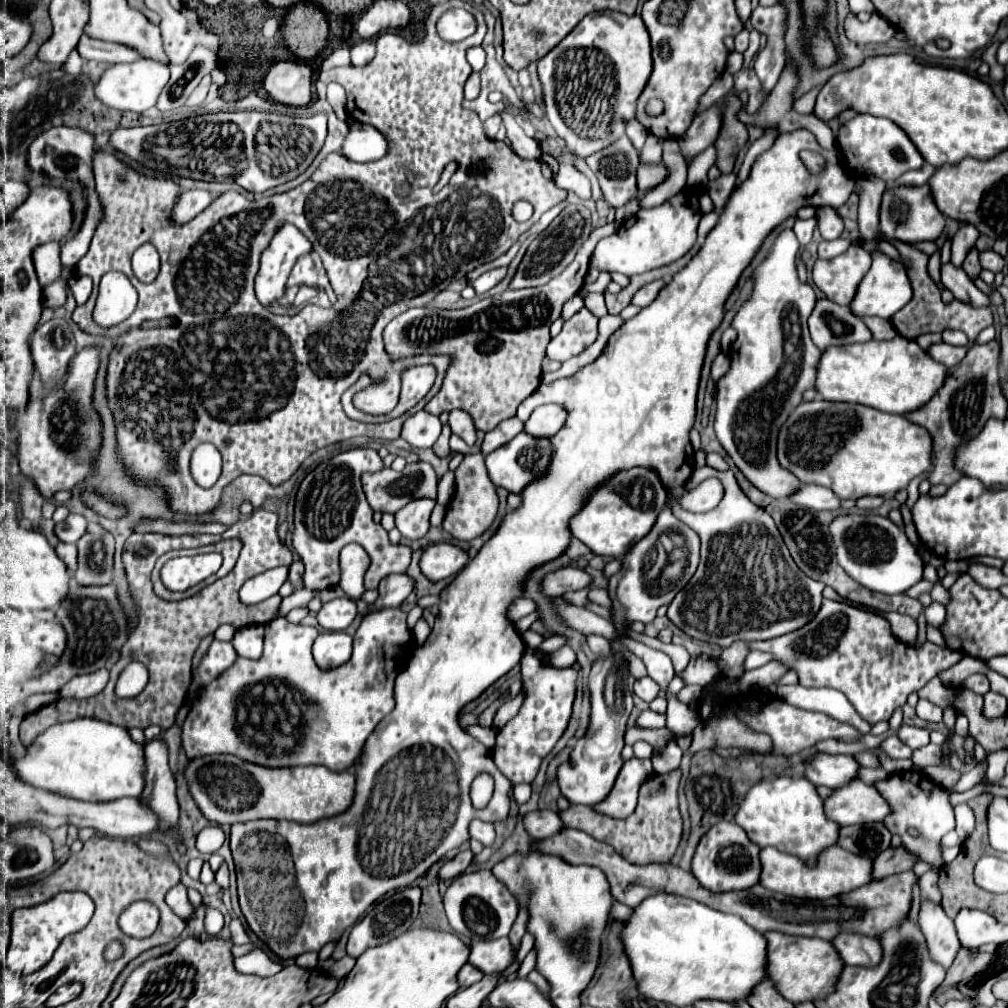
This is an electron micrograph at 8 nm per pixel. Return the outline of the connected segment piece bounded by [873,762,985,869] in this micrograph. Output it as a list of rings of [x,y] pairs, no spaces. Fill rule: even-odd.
[[[985,762],[983,764],[975,764],[973,768],[969,768],[969,772],[965,772],[959,782],[951,788],[943,788],[939,784],[935,784],[933,780],[929,780],[927,774],[923,774],[923,770],[907,770],[907,772],[893,772],[889,774],[885,780],[875,782],[873,786],[879,790],[879,794],[889,802],[891,814],[883,820],[883,824],[887,826],[887,830],[891,834],[897,834],[901,838],[901,844],[907,852],[917,855],[921,861],[932,864],[935,868],[940,869],[943,866],[941,853],[938,843],[947,834],[955,828],[955,818],[953,818],[953,806],[949,802],[949,796],[953,792],[961,792],[961,790],[969,790],[975,784],[981,782],[985,774]],[[909,828],[917,828],[921,832],[921,838],[913,838],[909,836]]]

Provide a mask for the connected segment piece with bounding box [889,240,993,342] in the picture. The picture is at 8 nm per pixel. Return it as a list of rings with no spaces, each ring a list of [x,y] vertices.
[[[889,240],[897,246],[897,250],[901,252],[903,258],[911,260],[911,268],[907,270],[909,278],[911,278],[911,286],[913,286],[913,300],[903,308],[899,310],[891,322],[893,326],[897,328],[897,332],[909,340],[915,340],[917,336],[921,334],[927,334],[927,332],[943,332],[945,328],[953,328],[953,330],[963,330],[967,336],[969,336],[969,342],[975,342],[977,334],[991,326],[993,324],[993,314],[991,314],[991,308],[985,306],[985,308],[975,308],[971,304],[965,304],[961,300],[953,300],[951,304],[943,304],[939,298],[941,298],[941,292],[939,288],[935,286],[935,282],[929,278],[927,274],[927,260],[929,256],[925,256],[923,252],[919,252],[917,248],[913,248],[911,244],[903,244],[903,242],[897,242],[897,240]]]

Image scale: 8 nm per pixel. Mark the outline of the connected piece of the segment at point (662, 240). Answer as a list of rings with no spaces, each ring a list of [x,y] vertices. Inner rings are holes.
[[[685,186],[681,192],[665,200],[655,208],[641,208],[635,216],[631,216],[625,224],[621,224],[619,232],[609,238],[599,240],[591,266],[607,272],[621,272],[625,276],[643,274],[653,268],[661,268],[685,256],[697,240],[697,224],[703,216],[699,208],[701,190],[693,190]]]

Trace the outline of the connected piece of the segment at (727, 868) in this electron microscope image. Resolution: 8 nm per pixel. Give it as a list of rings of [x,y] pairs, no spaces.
[[[719,822],[711,826],[711,830],[697,844],[691,872],[701,882],[701,886],[713,892],[741,890],[745,886],[753,886],[759,882],[761,866],[757,862],[757,852],[759,852],[759,846],[749,842],[745,830],[741,830],[735,822]]]

